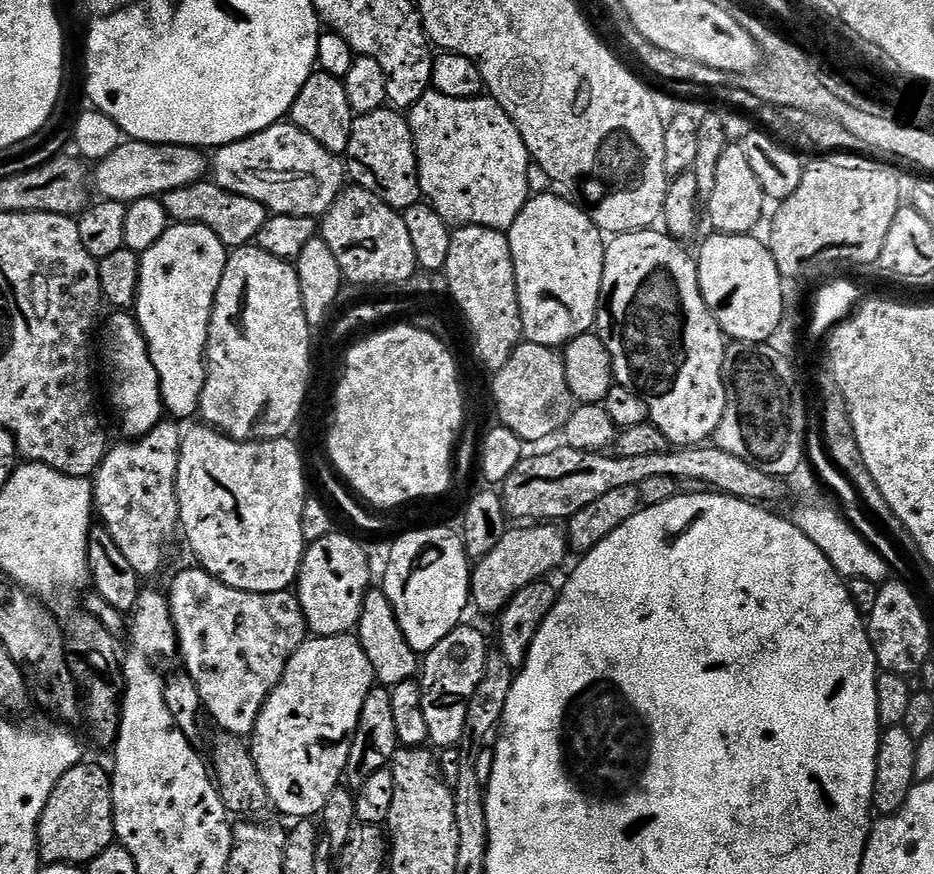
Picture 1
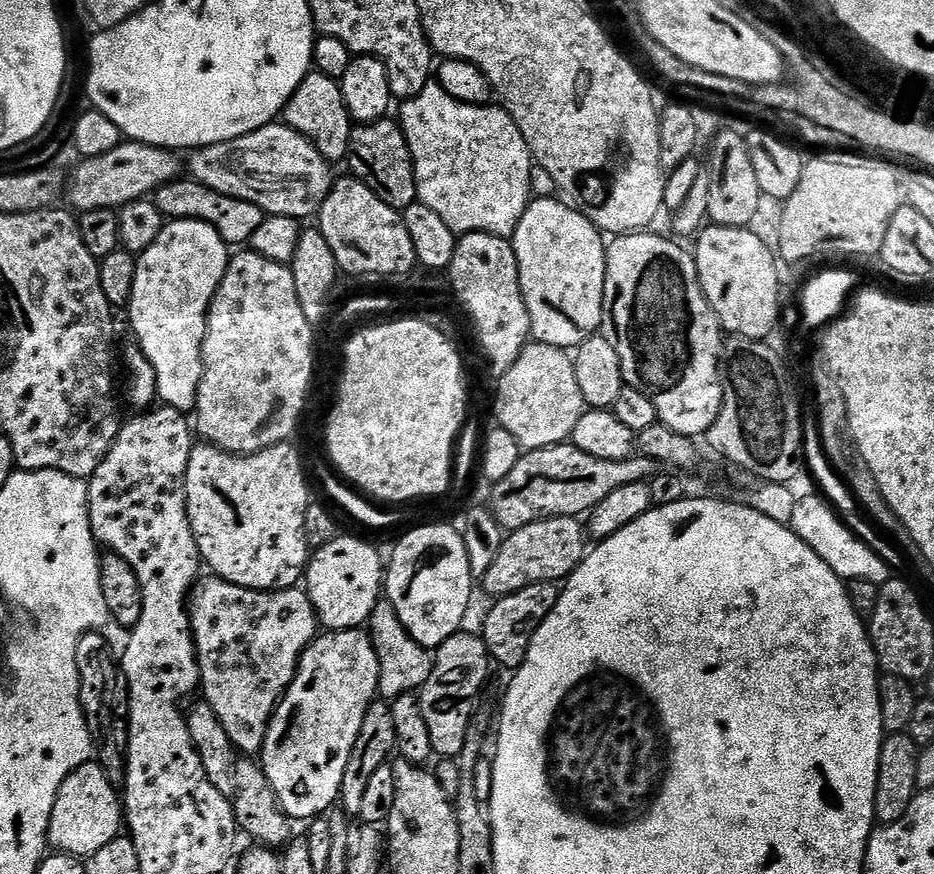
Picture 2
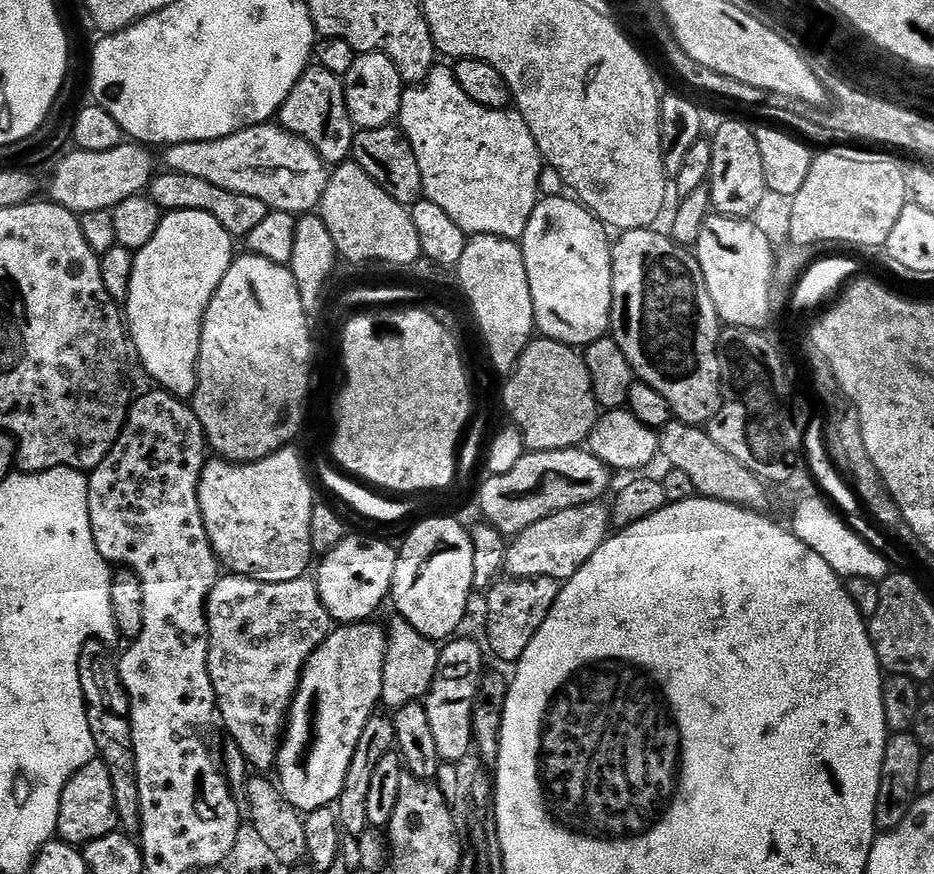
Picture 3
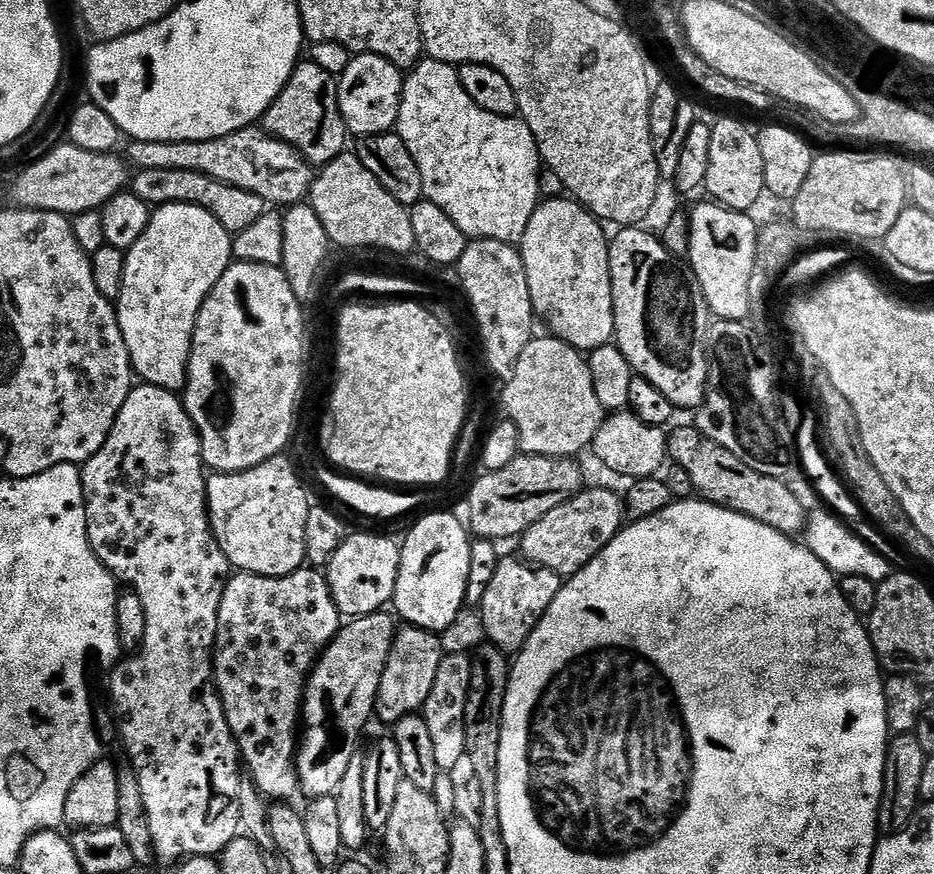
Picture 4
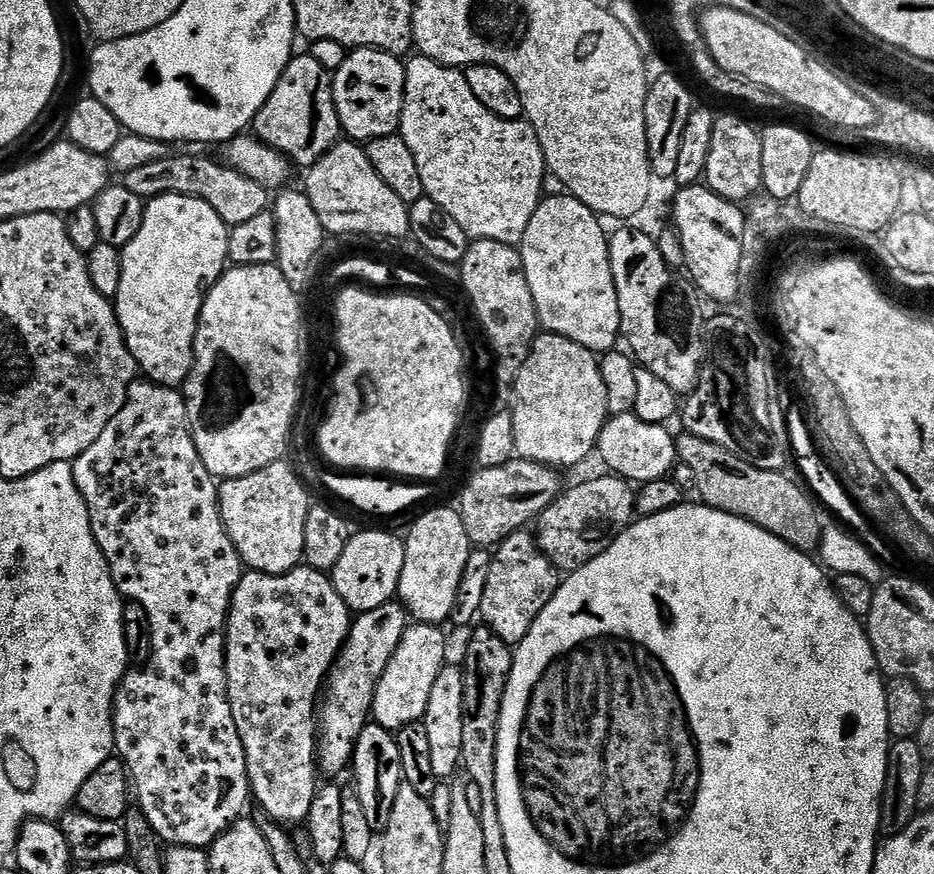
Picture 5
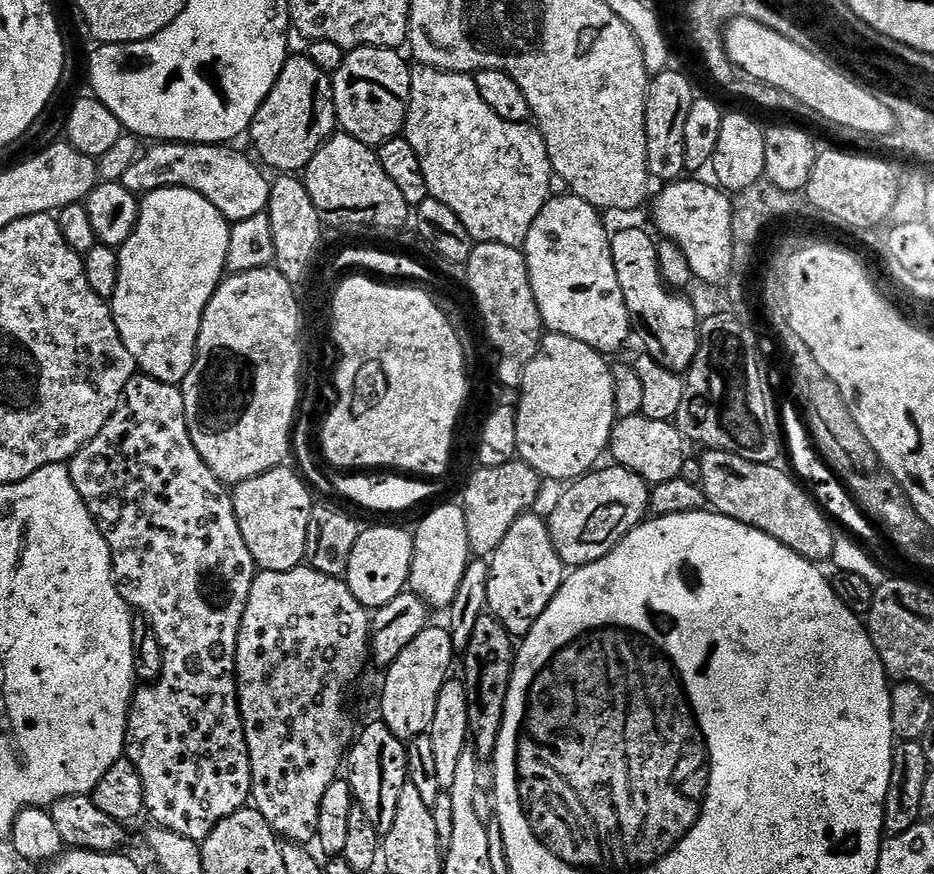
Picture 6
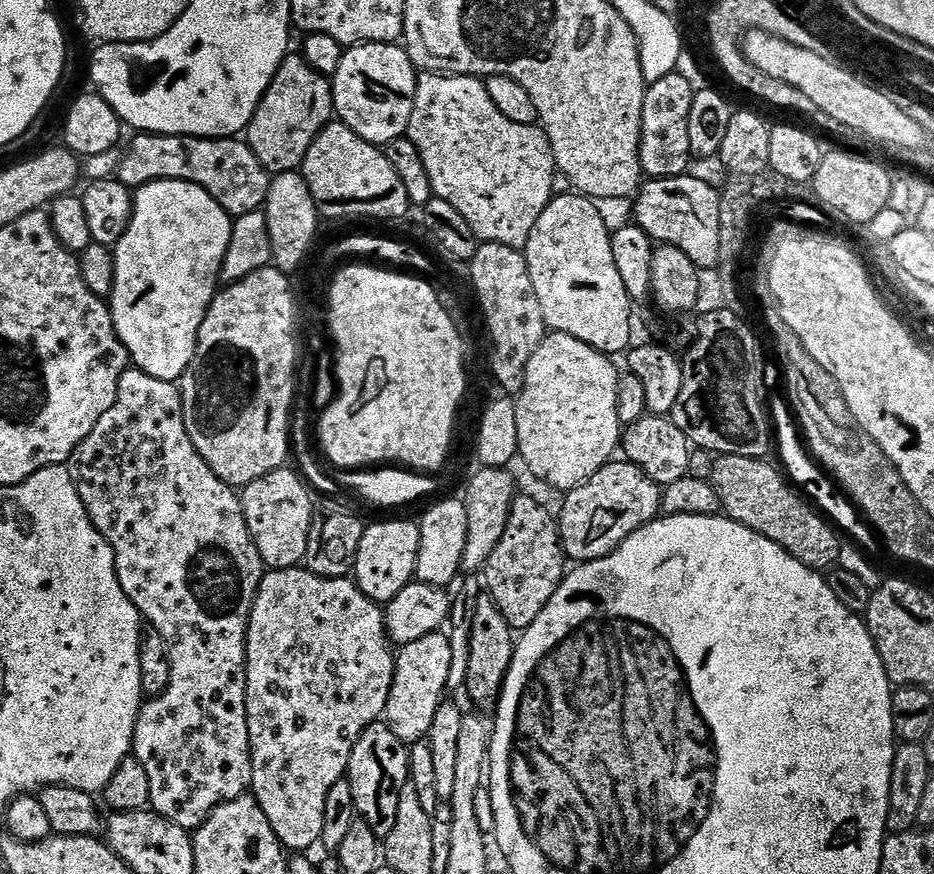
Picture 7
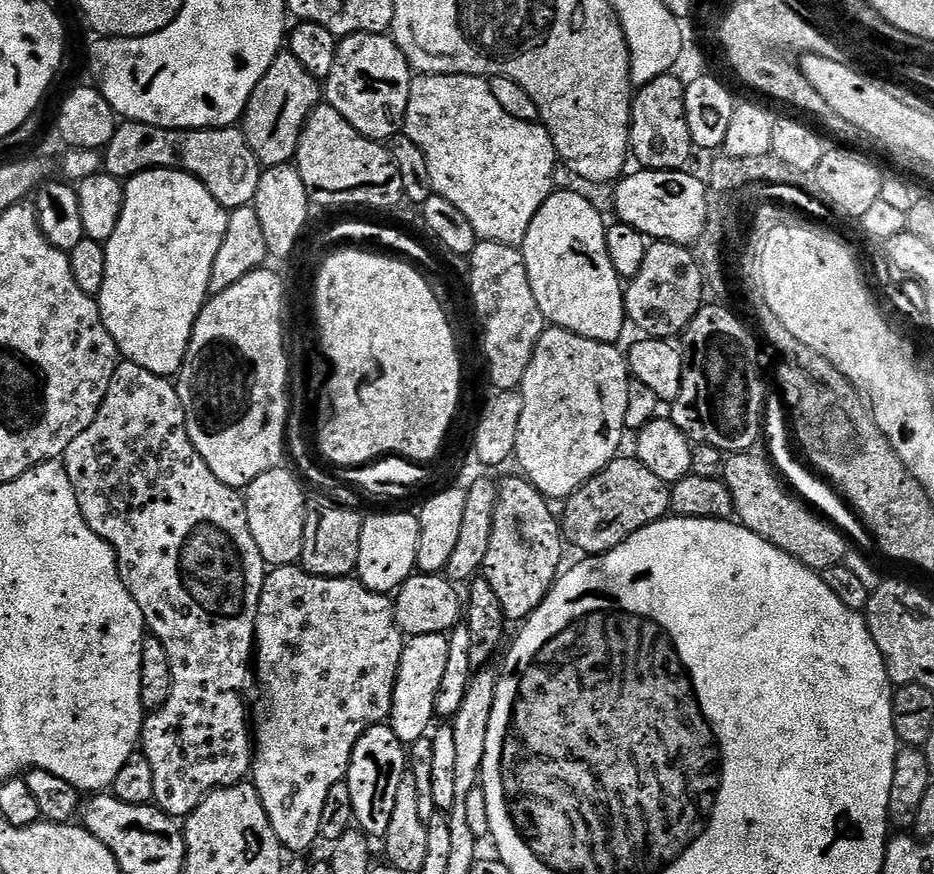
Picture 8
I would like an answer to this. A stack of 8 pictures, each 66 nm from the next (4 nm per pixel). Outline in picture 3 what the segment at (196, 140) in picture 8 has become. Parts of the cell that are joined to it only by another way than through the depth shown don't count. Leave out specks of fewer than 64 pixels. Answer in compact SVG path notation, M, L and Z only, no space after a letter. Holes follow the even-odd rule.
M167 170L153 175L148 185L147 195L159 206L161 213L177 212L178 210L202 210L202 214L210 214L233 238L246 238L250 230L254 230L266 218L270 209L266 202L258 202L258 198L250 198L246 194L234 194L234 190L222 190L222 186L214 186L203 178L190 178L190 174L178 174Z

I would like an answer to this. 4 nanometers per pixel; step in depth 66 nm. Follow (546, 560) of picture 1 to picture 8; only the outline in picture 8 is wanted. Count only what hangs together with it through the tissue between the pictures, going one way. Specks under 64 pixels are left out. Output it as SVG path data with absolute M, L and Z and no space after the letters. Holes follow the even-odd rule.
M621 455L608 463L597 476L590 478L563 505L562 531L567 543L581 548L584 554L614 550L626 538L648 524L665 519L670 512L670 488L658 474L646 470L643 462L631 455Z

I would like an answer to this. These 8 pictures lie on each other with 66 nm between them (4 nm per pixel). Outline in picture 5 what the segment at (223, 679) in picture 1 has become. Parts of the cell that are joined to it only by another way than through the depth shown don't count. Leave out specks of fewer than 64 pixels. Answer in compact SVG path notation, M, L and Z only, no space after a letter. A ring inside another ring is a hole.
M307 566L291 568L286 574L266 574L265 572L245 571L243 578L232 595L232 604L228 607L228 624L224 628L224 657L226 658L226 678L228 679L228 697L230 710L234 714L234 726L238 726L238 738L242 738L242 746L246 750L246 766L248 767L248 786L251 795L260 803L259 811L271 820L285 826L303 825L310 814L310 806L314 803L314 794L318 787L318 701L321 699L328 673L331 672L336 657L344 649L348 635L352 630L353 613L342 602L342 594L333 586L325 573Z

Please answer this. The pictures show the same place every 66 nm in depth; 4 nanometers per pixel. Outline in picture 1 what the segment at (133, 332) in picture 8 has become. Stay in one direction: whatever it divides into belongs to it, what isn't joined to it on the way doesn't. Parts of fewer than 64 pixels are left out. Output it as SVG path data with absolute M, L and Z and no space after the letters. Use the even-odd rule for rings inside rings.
M173 223L140 256L140 290L134 315L148 343L154 370L158 370L167 415L180 422L192 415L195 417L200 411L202 390L208 377L208 327L229 255L229 249L214 230L197 224Z

